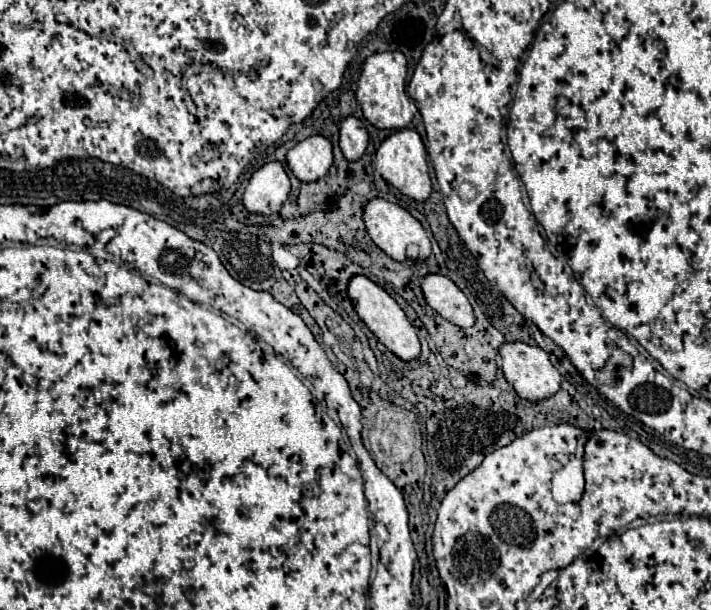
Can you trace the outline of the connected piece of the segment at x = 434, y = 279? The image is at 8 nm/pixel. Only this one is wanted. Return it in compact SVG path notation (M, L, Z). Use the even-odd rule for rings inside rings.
M428 274L422 280L422 292L428 306L432 306L448 322L460 328L474 326L476 318L468 298L450 278L442 274Z

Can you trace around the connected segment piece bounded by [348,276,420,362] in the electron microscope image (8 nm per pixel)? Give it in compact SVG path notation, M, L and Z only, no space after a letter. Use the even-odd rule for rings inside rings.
M354 276L348 284L348 298L356 310L356 314L360 316L360 320L374 332L374 336L400 360L404 362L412 362L418 360L420 356L420 340L418 334L414 330L414 326L408 322L404 310L388 296L388 292L384 288L380 288L378 284L374 284L372 280L368 280L366 276Z

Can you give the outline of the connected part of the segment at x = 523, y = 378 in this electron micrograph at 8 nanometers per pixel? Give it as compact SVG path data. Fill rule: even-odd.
M506 342L500 348L500 358L502 358L502 372L506 380L512 384L516 394L524 400L538 402L538 400L550 398L562 386L562 374L552 366L548 354L538 346L528 346L524 342Z

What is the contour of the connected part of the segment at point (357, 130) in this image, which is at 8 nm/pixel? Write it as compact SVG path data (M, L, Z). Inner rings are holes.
M348 116L346 120L342 120L342 124L340 124L340 150L342 150L344 158L348 162L360 160L366 152L366 146L368 146L368 132L366 132L364 124L354 116Z

